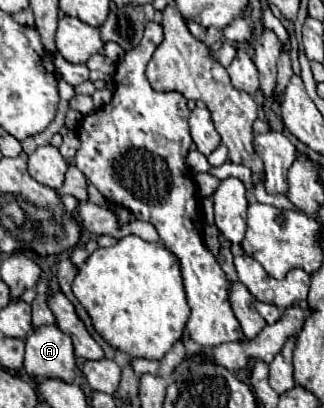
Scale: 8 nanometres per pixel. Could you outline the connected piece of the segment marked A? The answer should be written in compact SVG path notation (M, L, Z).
M55 323L35 327L25 339L25 371L31 377L53 375L71 383L75 379L75 353L67 333Z

